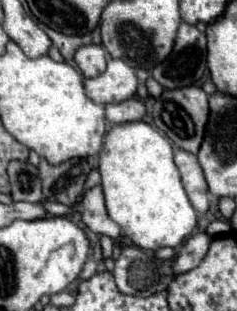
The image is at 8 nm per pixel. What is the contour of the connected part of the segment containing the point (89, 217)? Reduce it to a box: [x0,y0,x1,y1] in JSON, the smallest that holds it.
[81,185,121,239]

